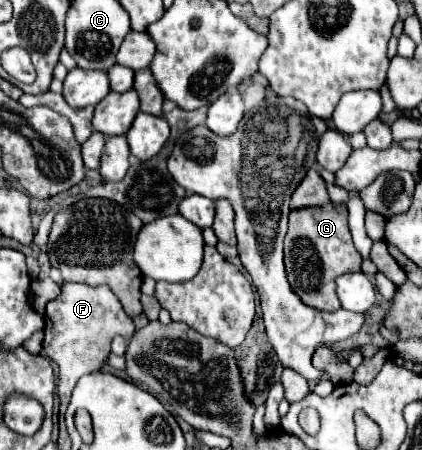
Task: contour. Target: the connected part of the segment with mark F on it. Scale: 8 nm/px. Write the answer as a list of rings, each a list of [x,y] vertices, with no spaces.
[[[64,283],[62,293],[54,301],[48,301],[44,313],[44,353],[60,367],[60,415],[64,415],[76,381],[86,373],[98,371],[106,363],[112,339],[116,335],[130,339],[134,331],[134,321],[124,313],[120,301],[116,299],[110,287]]]

